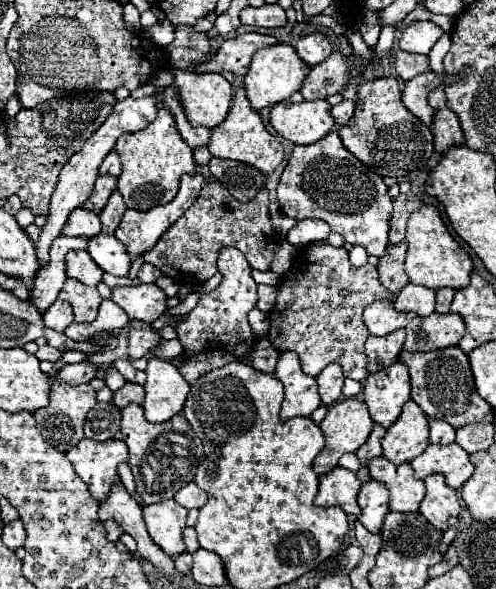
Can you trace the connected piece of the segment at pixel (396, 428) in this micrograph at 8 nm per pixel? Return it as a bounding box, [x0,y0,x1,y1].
[382,399,428,463]

